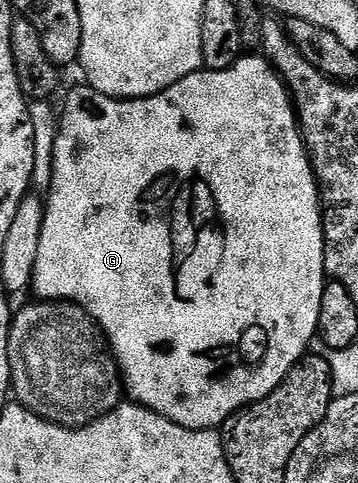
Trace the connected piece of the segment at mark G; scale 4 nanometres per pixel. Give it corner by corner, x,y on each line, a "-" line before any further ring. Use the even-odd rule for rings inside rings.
245,54
227,70
192,72
187,78
175,82
167,90
154,96
144,96
138,100
115,100
112,96
105,96
88,86
73,88
65,96
65,109
59,112
59,124
60,120
61,129
58,130
58,136
53,140
53,177
49,180
49,200
47,196
44,201
45,221
43,222
43,234
39,238
39,258
35,258
35,274
33,275
31,292
34,292
37,295
34,297
41,302
63,300
75,303
101,327
102,332
107,334
109,347
123,377
124,391
128,395
130,392
133,395
130,397
141,407
150,408
152,412
158,412
160,416
166,416
168,420
184,428
220,429
226,418
232,416
233,413
241,411
248,404
255,403
256,400
262,400
264,396
270,396
283,382
286,374
301,361
302,356
310,351
309,343
314,343
317,335
319,302
323,302
323,290
327,283
325,225
317,177
313,174
313,165
309,163
309,155
305,153
305,143
301,140
301,129
297,122
297,113
293,107
289,89
285,87
281,77
270,66
264,55

